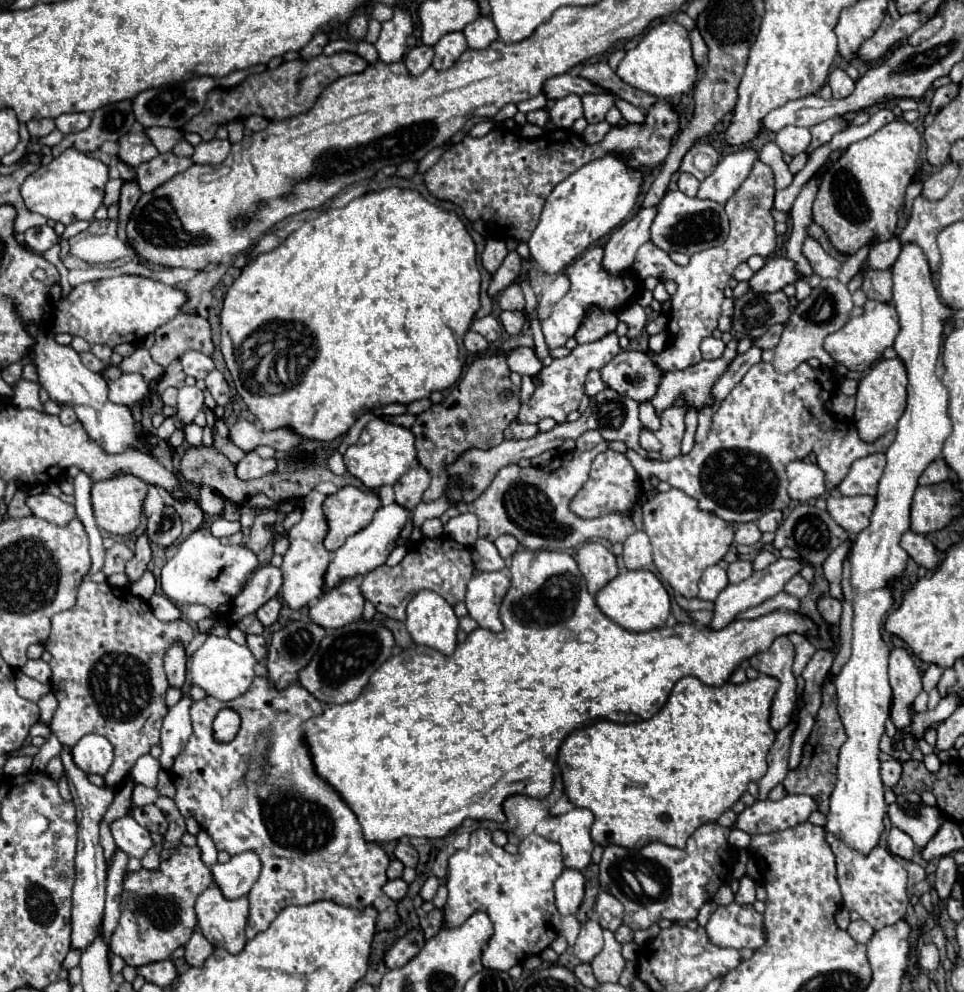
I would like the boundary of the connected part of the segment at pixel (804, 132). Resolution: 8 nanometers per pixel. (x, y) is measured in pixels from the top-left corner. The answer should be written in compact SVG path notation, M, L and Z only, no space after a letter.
M786 127L776 133L776 145L790 155L798 155L810 145L810 131L806 127Z

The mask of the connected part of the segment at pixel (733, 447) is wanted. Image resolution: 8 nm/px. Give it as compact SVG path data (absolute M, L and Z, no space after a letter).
M760 361L728 393L714 413L706 441L696 443L688 455L678 455L670 461L650 461L634 453L634 449L626 449L624 455L642 479L656 477L666 481L698 499L700 509L716 511L724 521L756 521L770 509L782 511L790 505L784 479L784 469L790 461L816 453L830 491L842 483L856 459L884 453L896 437L896 431L888 431L874 443L862 441L854 423L844 423L830 415L816 389L816 369L808 363L790 373L778 373L772 363Z

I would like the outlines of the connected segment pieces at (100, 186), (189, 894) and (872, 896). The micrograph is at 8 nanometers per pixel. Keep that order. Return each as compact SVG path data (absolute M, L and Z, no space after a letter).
M66 149L52 163L32 173L24 181L20 193L26 209L30 209L32 213L40 213L46 219L70 225L82 219L92 221L94 211L102 205L106 181L108 181L108 167L102 161L88 157L86 153L80 153L76 149Z
M178 845L178 851L172 851L168 859L160 861L158 869L148 871L142 867L140 871L126 873L120 907L130 915L120 915L120 923L110 937L112 955L122 957L126 965L138 969L156 961L166 961L174 949L186 945L198 925L194 903L198 895L214 881L212 871L204 865L200 855L198 845Z
M826 833L826 841L836 857L836 871L844 897L844 907L856 911L876 931L904 919L908 907L908 891L906 891L908 879L906 869L896 861L896 857L880 845L876 845L868 855L854 853L854 849L842 845L842 841L834 837L834 833Z

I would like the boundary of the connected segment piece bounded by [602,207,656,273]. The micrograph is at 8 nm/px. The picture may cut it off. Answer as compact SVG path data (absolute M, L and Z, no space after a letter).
M656 207L640 209L634 219L626 221L610 235L602 259L606 273L628 273L632 269L638 247L650 239L650 225L654 215Z

